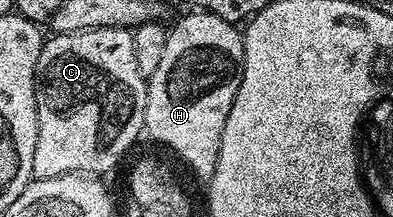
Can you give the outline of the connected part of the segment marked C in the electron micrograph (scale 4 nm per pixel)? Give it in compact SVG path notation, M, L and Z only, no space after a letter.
M99 26L82 32L52 34L38 56L36 69L38 140L34 144L33 179L63 174L105 176L110 173L144 130L147 95L148 80L138 68L131 29Z

